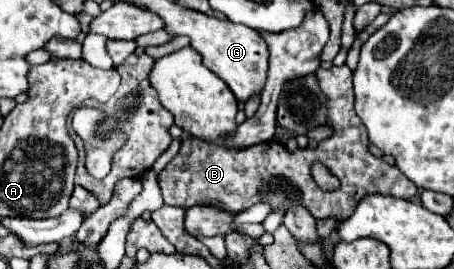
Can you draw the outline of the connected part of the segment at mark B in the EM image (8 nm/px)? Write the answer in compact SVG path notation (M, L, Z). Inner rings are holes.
M342 65L342 67L332 67L328 71L318 69L316 71L318 83L320 83L320 91L326 97L326 109L328 109L328 125L332 127L332 135L324 141L318 143L316 149L294 149L290 151L286 145L278 143L278 141L266 141L260 145L252 145L246 147L242 151L228 151L226 147L210 147L210 143L202 143L202 139L194 139L194 137L186 137L182 141L182 147L178 151L178 155L160 171L158 181L160 181L160 189L164 195L164 203L172 205L172 207L182 207L188 209L192 205L212 205L222 209L224 213L236 217L240 211L250 209L256 203L268 203L272 207L272 211L288 211L290 207L306 207L316 219L326 219L326 217L336 217L338 221L348 219L354 211L354 207L358 205L358 199L362 199L362 195L372 195L372 193L382 193L382 195L392 195L392 197L400 197L400 199L412 199L418 193L418 187L414 187L414 183L410 183L410 179L406 179L396 167L384 163L380 157L374 157L368 151L368 135L366 135L366 127L360 121L360 117L354 111L354 89L352 89L352 71ZM312 161L320 161L324 163L338 179L340 179L340 189L336 191L322 191L310 175L310 165Z

